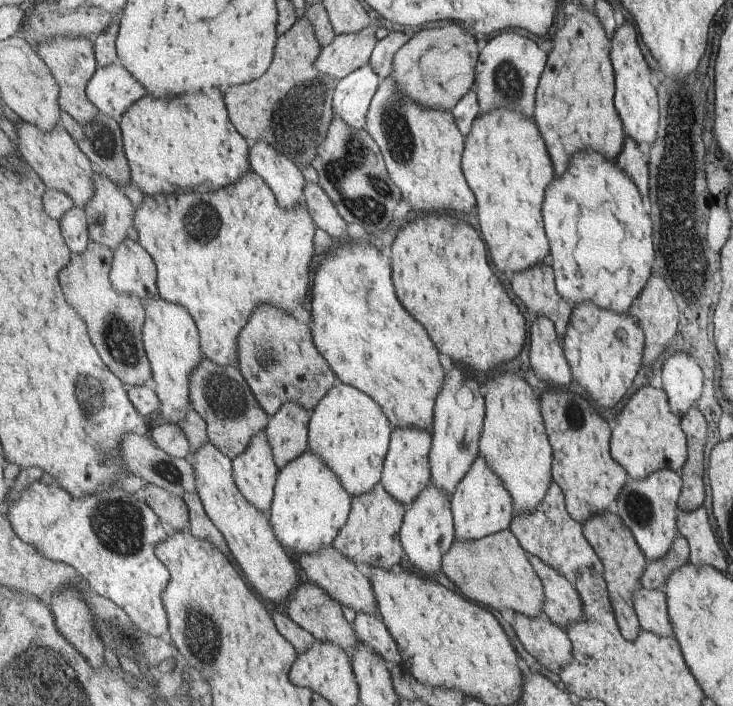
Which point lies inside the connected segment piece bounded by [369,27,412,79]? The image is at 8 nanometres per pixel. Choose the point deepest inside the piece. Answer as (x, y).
(383, 56)

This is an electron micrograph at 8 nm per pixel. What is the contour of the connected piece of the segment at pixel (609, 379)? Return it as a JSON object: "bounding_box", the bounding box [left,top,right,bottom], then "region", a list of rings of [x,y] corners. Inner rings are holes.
{"bounding_box":[564,299,646,413],"region":[[[589,299],[574,307],[565,333],[564,351],[572,366],[574,380],[586,391],[595,402],[605,410],[617,413],[623,405],[623,398],[627,396],[639,368],[644,365],[644,352],[646,347],[646,334],[644,328],[629,313],[618,313],[598,305]]]}

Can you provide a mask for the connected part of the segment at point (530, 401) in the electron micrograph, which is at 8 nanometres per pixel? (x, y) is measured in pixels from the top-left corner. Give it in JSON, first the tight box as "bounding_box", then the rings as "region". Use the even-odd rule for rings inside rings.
{"bounding_box":[480,369,554,517],"region":[[[516,369],[488,379],[484,393],[486,417],[480,438],[480,454],[504,480],[514,498],[516,517],[533,510],[544,499],[554,480],[554,448],[546,429],[541,400],[535,396],[531,384],[517,375]]]}

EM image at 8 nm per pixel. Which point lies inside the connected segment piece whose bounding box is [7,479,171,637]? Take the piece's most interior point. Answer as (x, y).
(110, 537)

